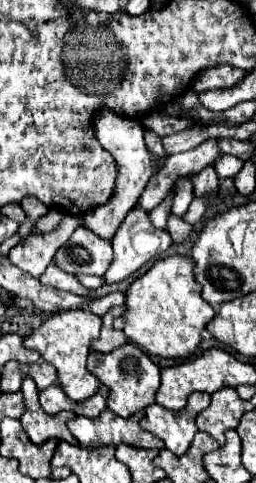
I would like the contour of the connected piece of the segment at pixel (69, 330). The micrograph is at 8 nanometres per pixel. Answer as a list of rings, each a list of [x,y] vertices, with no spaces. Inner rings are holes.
[[[79,308],[79,310],[67,310],[67,312],[49,316],[37,330],[33,330],[25,338],[25,346],[29,350],[37,350],[45,362],[57,368],[59,386],[75,402],[83,402],[99,392],[99,386],[101,386],[99,378],[95,378],[87,370],[87,356],[91,352],[91,342],[99,338],[99,330],[101,330],[101,318],[89,310]]]

